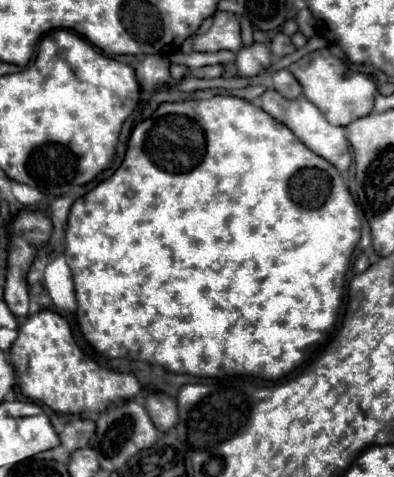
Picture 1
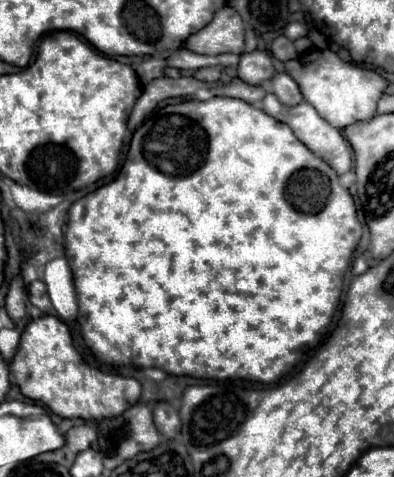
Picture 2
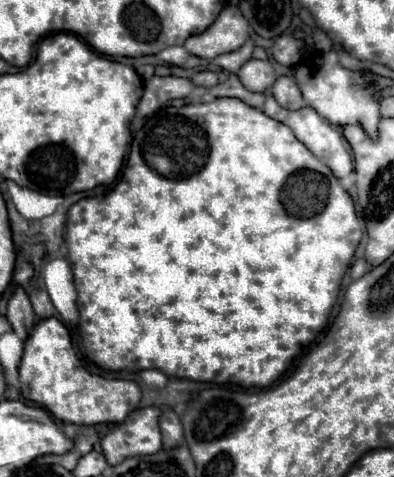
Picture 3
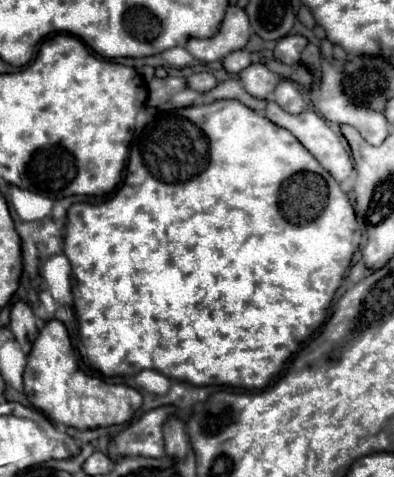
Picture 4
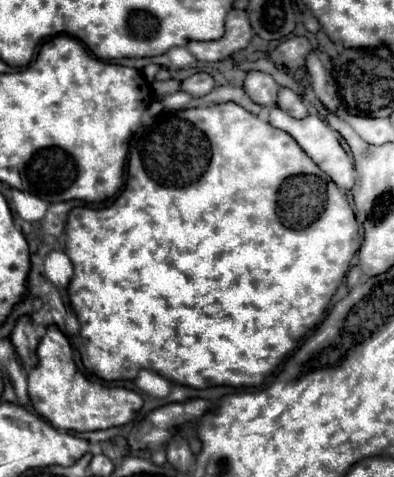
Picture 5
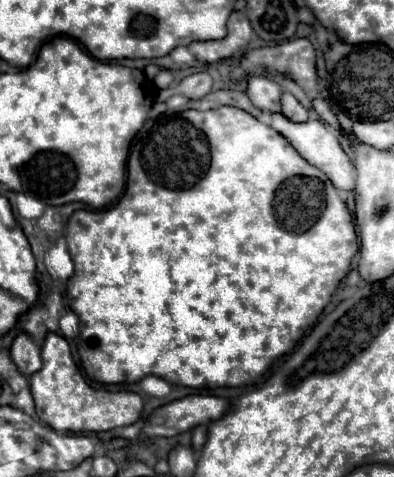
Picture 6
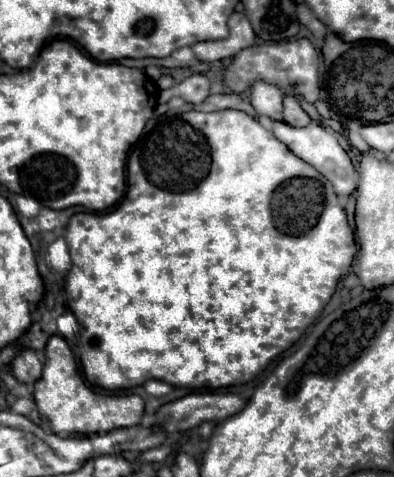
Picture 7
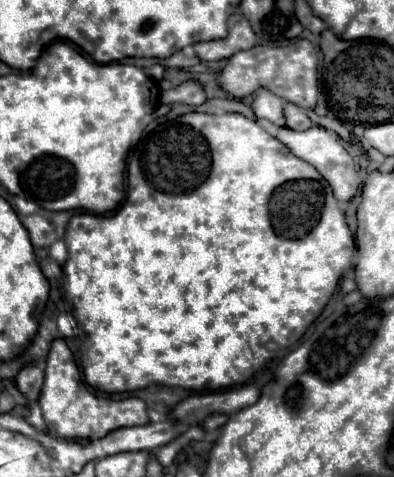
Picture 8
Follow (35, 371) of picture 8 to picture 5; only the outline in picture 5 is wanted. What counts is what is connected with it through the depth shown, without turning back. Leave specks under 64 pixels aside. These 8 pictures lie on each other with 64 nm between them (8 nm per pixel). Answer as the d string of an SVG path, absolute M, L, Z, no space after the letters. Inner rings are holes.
M20 318L16 322L16 328L14 328L10 340L12 340L14 352L20 358L22 366L26 370L34 368L38 364L38 360L36 360L36 348L40 344L40 338L38 338L38 332L36 332L34 324L28 318Z

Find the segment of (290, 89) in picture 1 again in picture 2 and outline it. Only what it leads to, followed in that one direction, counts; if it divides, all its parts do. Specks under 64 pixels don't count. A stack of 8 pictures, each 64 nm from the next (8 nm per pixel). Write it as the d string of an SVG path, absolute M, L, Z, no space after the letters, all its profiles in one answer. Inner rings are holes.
M276 74L276 76L272 78L272 92L276 94L276 98L278 98L282 104L288 104L288 106L304 102L298 84L296 84L288 74Z

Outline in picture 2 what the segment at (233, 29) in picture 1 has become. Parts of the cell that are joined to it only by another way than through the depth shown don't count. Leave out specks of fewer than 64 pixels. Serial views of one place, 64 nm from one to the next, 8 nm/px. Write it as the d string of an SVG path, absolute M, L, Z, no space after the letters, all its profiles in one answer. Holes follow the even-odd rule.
M226 6L220 8L214 16L214 20L202 28L200 32L192 34L186 40L186 48L196 54L206 54L206 56L216 56L224 52L234 52L242 54L244 52L244 20L240 14Z

